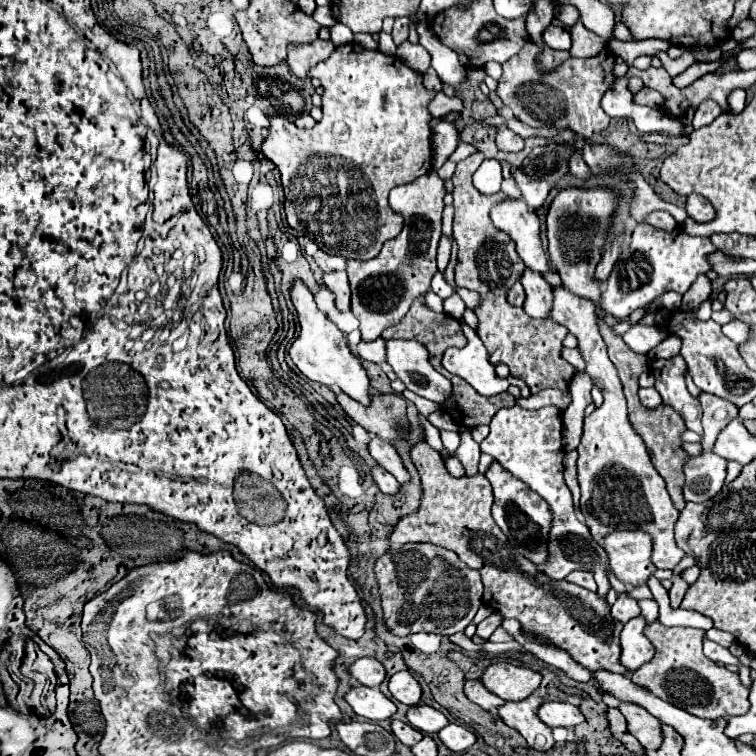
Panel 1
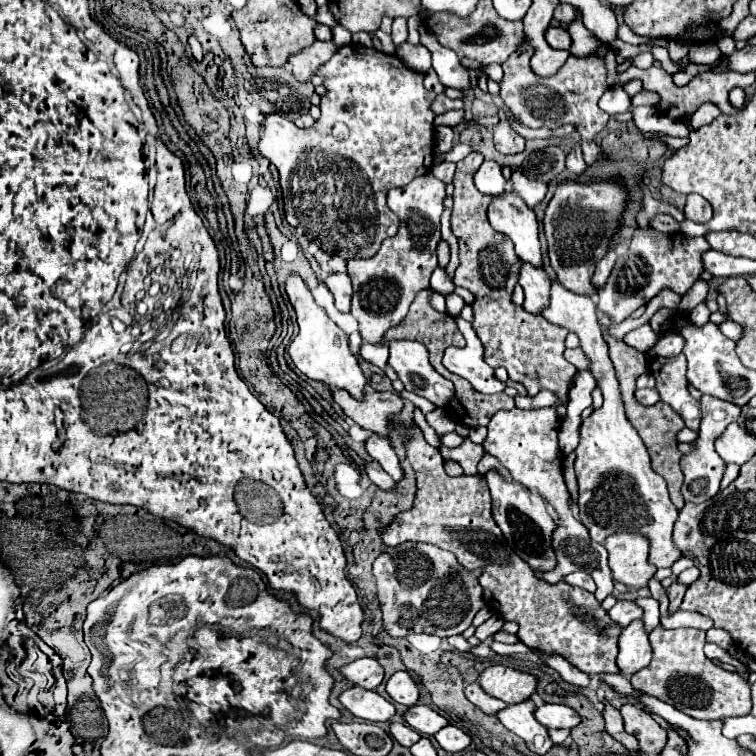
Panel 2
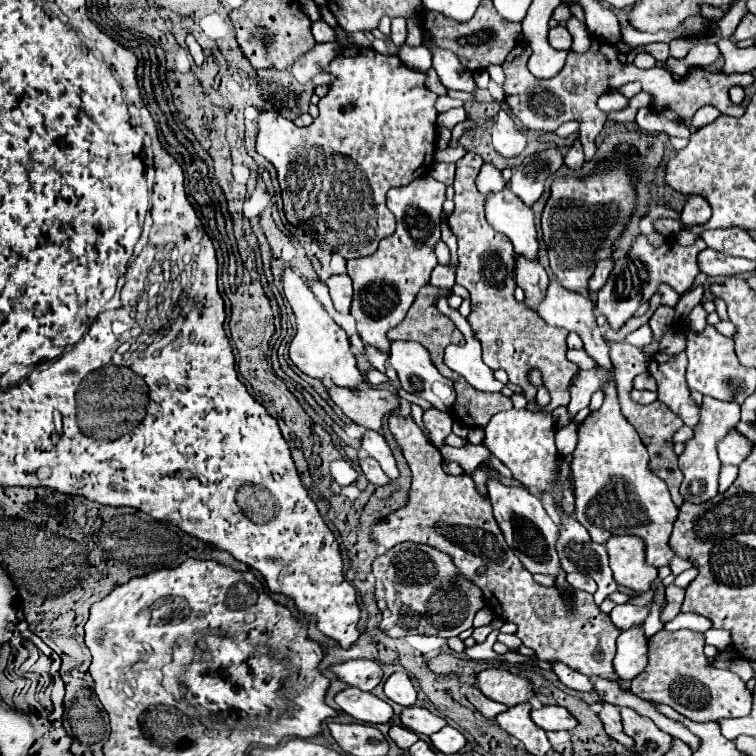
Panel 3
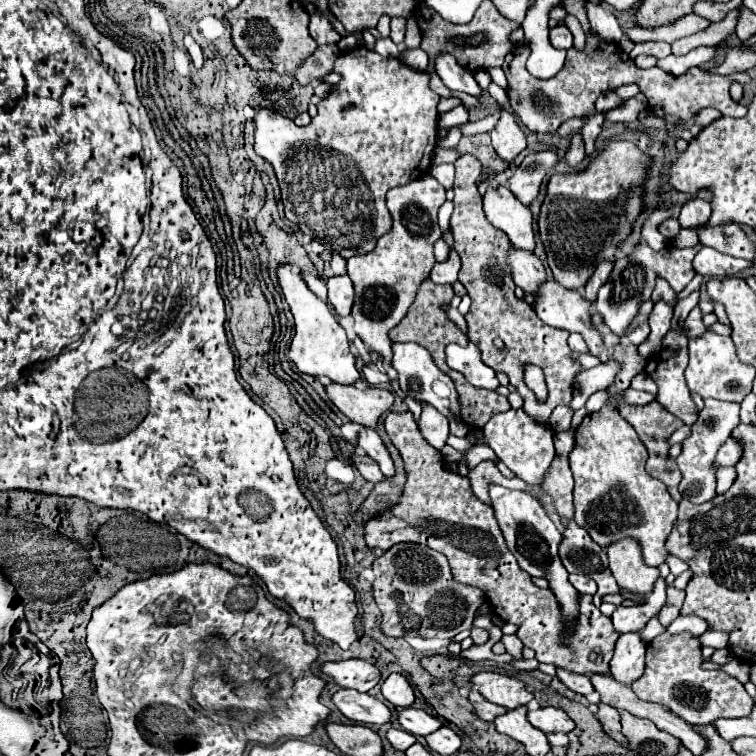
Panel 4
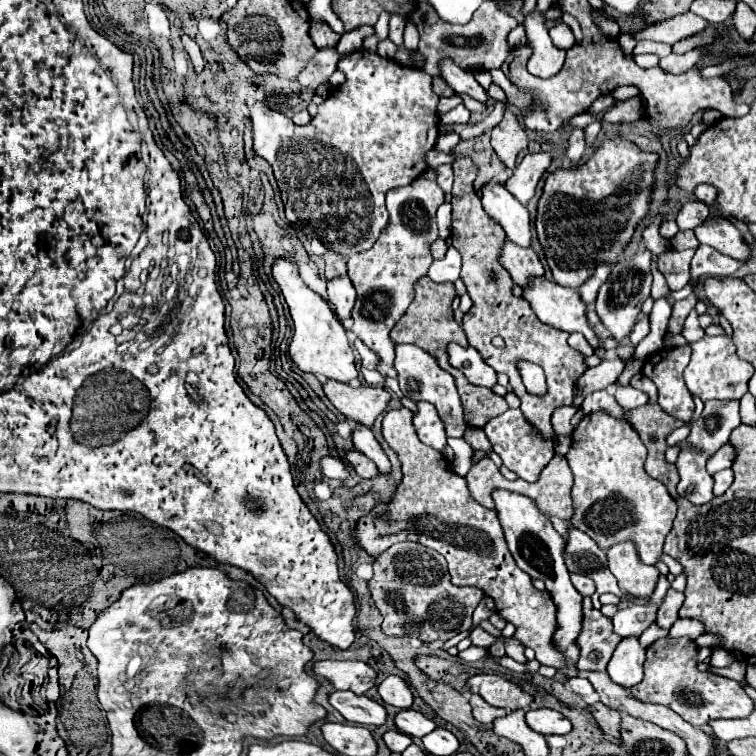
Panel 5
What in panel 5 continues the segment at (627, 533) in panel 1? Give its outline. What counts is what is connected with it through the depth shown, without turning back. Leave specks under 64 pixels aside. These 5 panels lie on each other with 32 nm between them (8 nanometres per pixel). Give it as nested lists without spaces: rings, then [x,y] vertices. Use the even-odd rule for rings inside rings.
[[[620,542],[608,548],[608,566],[618,580],[618,586],[636,598],[648,598],[660,576],[658,568],[646,566],[638,558],[634,542]]]

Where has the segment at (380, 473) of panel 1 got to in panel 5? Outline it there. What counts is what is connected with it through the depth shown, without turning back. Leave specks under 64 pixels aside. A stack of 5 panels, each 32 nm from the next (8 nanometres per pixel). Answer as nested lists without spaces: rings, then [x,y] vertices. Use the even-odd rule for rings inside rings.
[[[356,450],[346,452],[346,460],[348,460],[348,464],[350,464],[362,478],[366,478],[366,480],[368,480],[368,478],[376,478],[376,476],[380,476],[376,464],[374,464],[370,458],[366,458],[364,454],[356,452]]]

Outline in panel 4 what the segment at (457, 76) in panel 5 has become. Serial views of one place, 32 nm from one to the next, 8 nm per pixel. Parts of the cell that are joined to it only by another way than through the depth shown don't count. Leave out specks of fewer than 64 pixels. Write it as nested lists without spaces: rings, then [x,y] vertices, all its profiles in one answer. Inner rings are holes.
[[[438,54],[438,58],[434,60],[434,68],[436,74],[440,76],[440,80],[444,84],[448,84],[450,90],[458,90],[458,92],[466,92],[472,96],[480,96],[480,86],[476,84],[474,76],[470,70],[462,68],[456,58],[452,58],[452,54]]]

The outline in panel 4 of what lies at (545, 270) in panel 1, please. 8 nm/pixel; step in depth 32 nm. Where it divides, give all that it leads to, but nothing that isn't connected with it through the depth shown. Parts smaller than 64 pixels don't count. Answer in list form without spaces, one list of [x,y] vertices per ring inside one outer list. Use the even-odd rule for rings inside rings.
[[[506,186],[486,192],[484,212],[488,222],[502,230],[514,248],[534,252],[536,240],[532,228],[532,212]]]

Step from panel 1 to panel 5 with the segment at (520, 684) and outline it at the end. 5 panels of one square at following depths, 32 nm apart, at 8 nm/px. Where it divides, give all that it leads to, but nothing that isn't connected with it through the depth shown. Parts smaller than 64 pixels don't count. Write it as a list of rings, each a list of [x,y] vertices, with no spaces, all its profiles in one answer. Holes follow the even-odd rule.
[[[476,674],[468,680],[468,688],[478,692],[488,704],[506,710],[528,708],[532,702],[532,696],[524,692],[516,682],[496,674]]]

